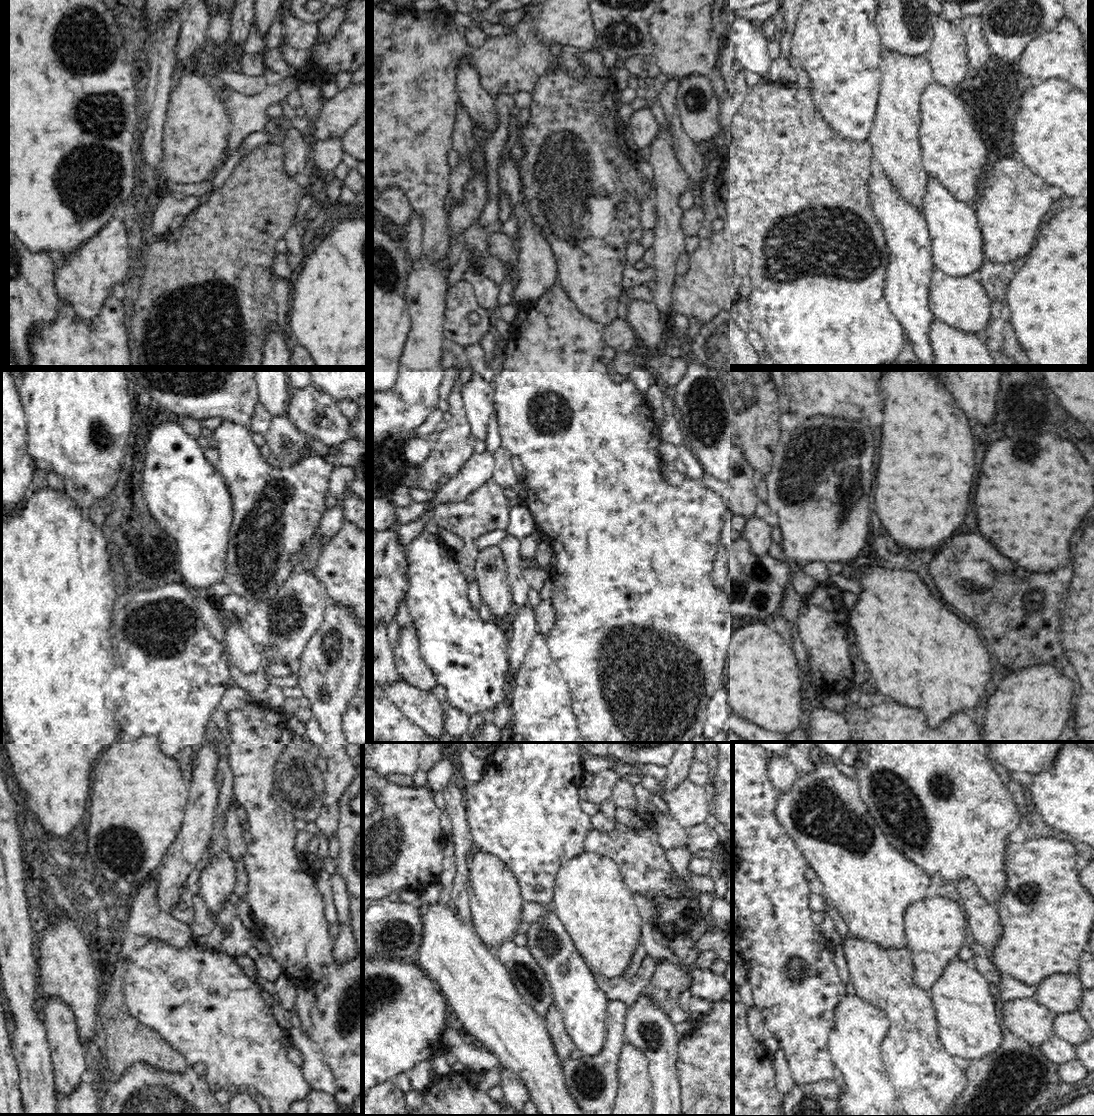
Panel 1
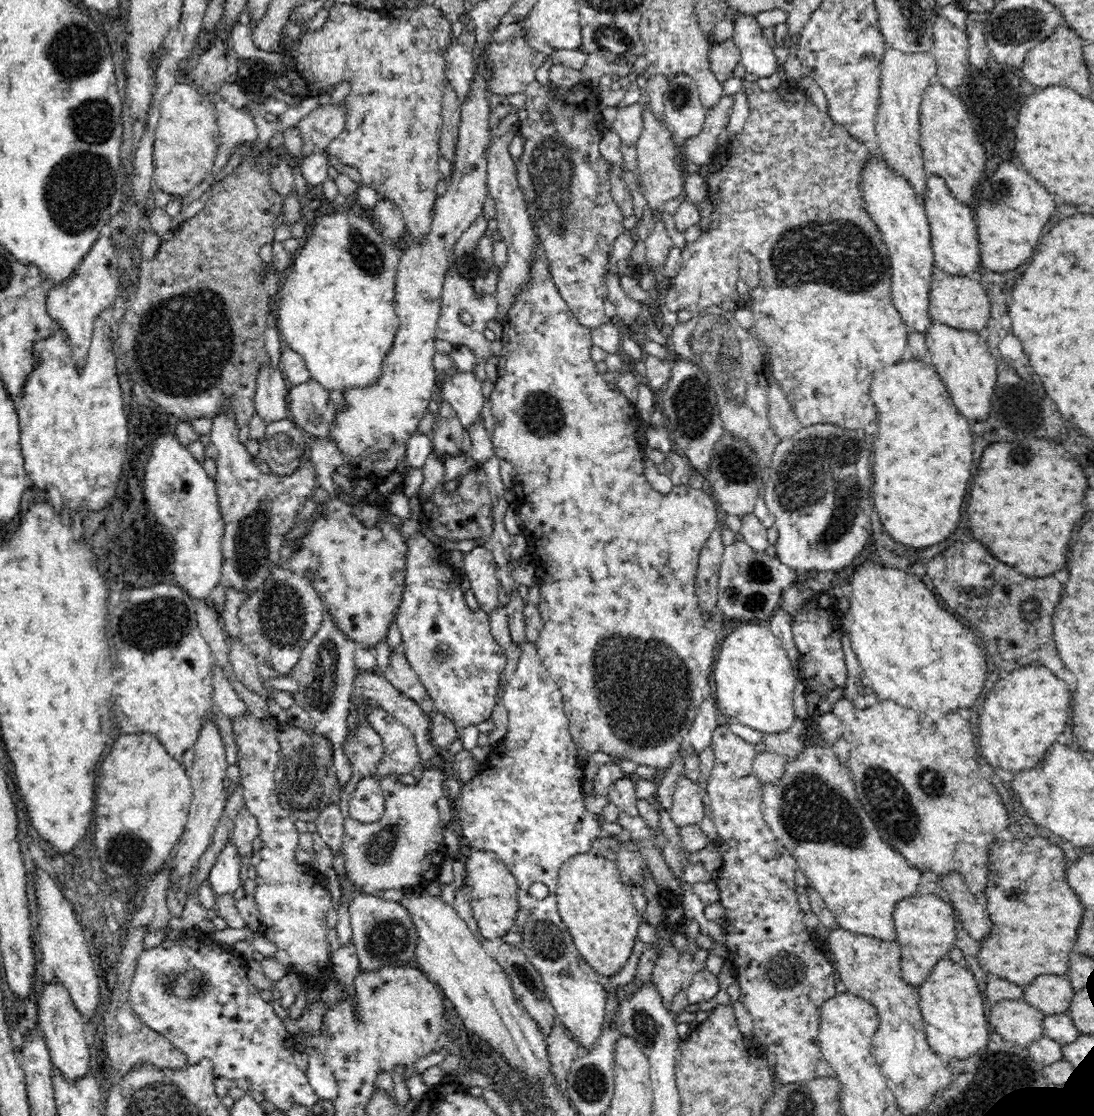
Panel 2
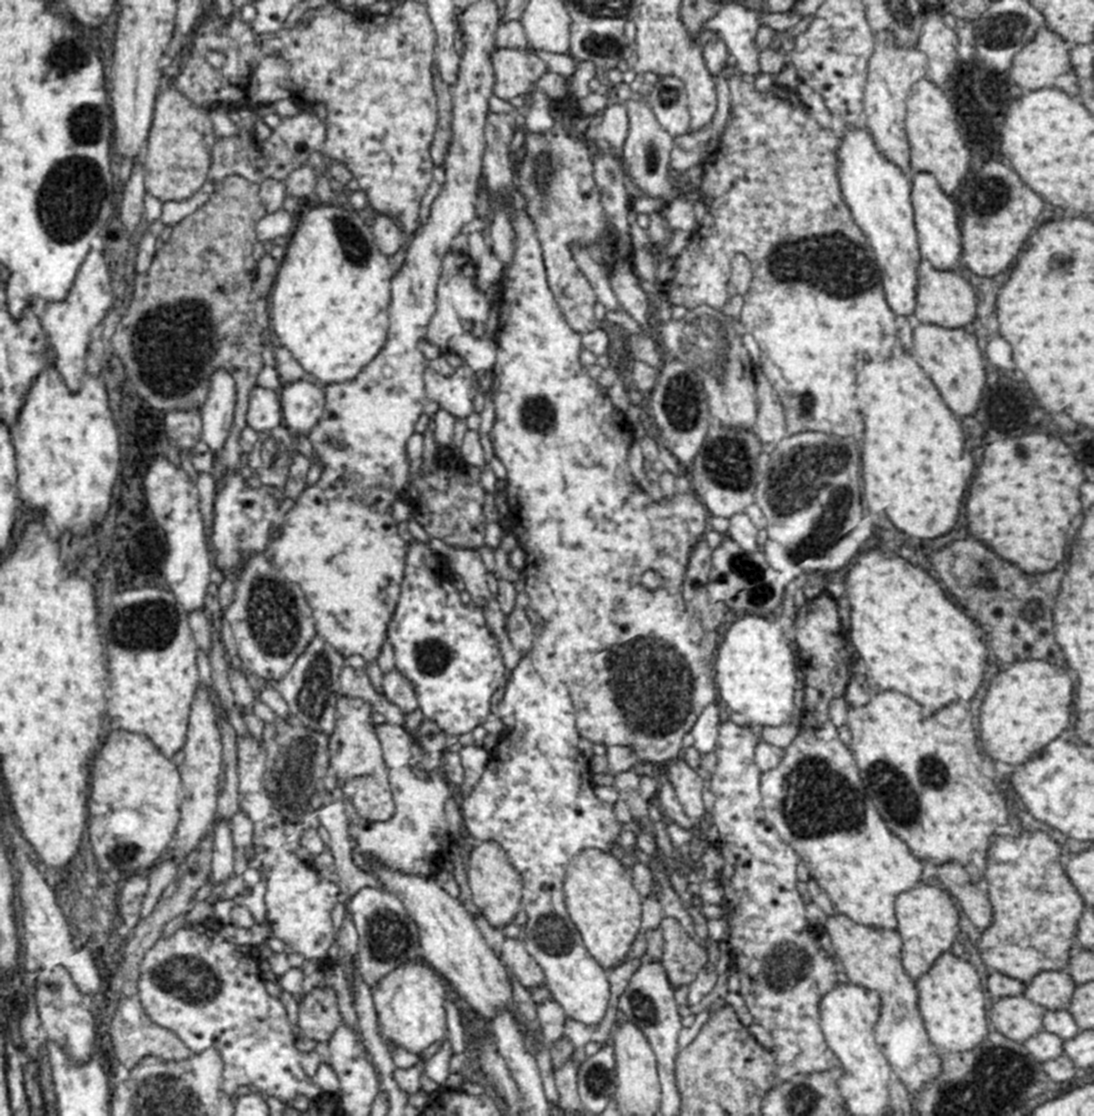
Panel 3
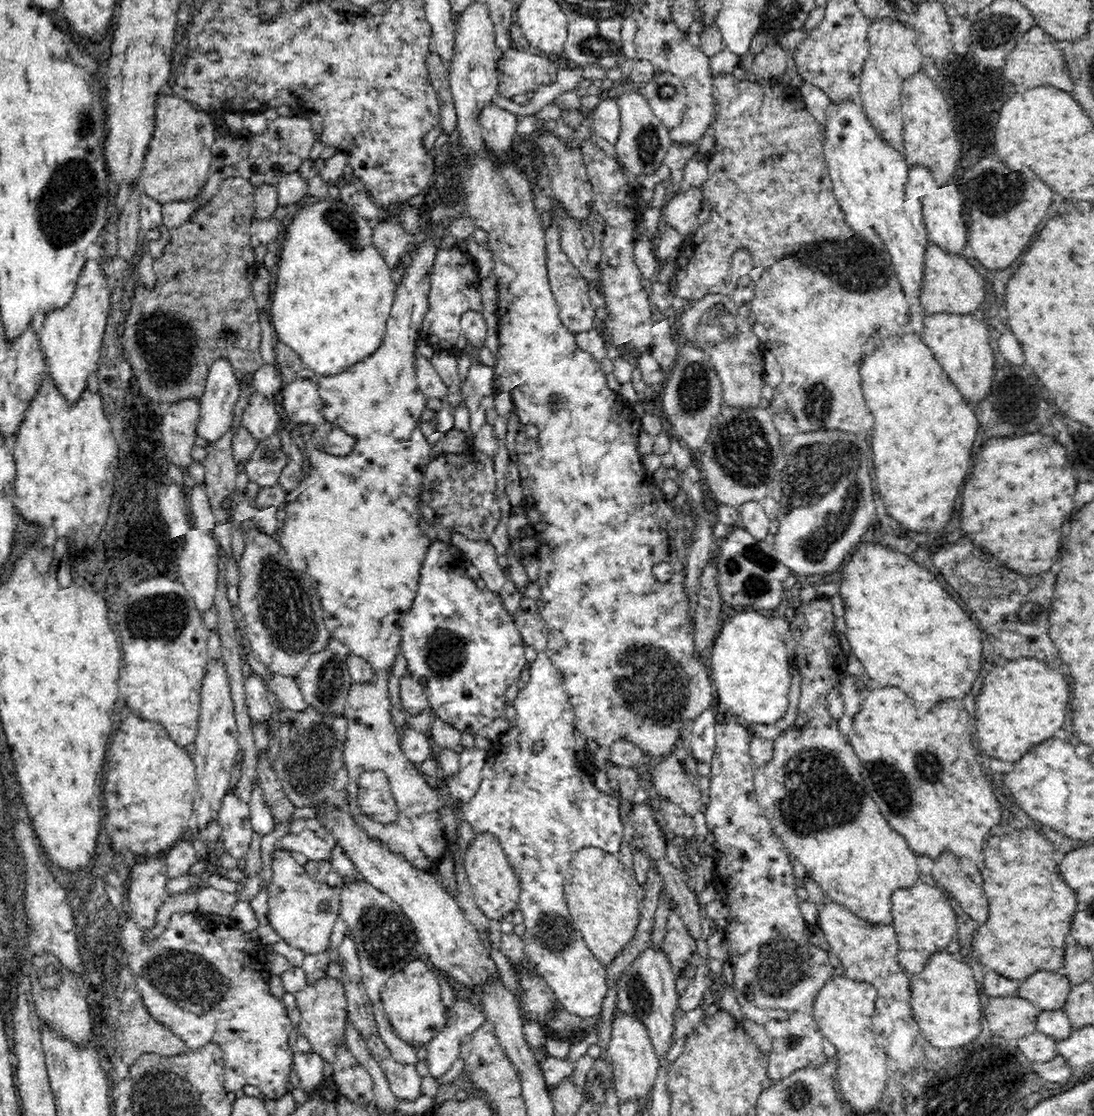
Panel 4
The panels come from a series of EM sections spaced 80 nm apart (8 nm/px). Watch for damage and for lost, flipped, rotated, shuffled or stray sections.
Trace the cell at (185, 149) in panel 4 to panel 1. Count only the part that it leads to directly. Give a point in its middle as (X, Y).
(197, 133)

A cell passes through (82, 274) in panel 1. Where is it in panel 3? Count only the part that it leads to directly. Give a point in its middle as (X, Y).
(69, 323)

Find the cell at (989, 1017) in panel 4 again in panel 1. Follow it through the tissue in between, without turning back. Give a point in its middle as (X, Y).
(1025, 1018)

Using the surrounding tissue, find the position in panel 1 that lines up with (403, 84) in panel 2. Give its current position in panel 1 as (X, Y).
(412, 83)

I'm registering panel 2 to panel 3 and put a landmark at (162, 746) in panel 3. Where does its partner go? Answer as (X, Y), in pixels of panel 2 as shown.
(169, 742)

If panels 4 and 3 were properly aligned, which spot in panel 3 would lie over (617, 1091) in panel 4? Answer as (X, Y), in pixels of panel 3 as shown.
(616, 1090)

